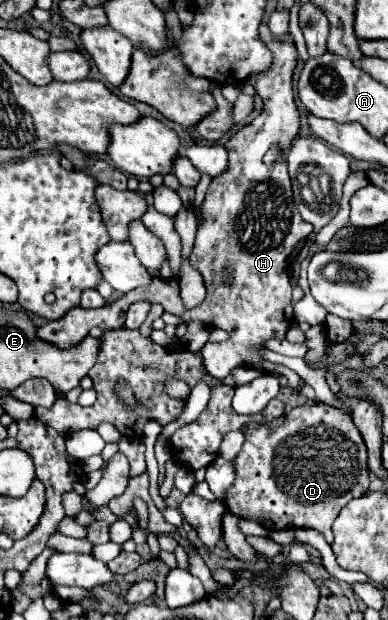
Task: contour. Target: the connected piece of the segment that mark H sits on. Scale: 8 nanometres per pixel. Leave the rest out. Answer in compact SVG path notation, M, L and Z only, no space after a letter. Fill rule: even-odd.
M260 24L260 36L264 44L274 52L274 64L272 70L260 76L252 76L248 78L248 82L264 100L264 110L254 118L252 124L244 126L228 140L226 150L230 166L228 172L214 178L206 190L202 204L204 222L198 226L194 250L190 256L192 266L198 268L204 276L208 290L206 300L200 306L186 310L180 298L178 280L164 282L158 276L152 276L152 282L148 286L136 288L108 306L96 310L74 308L64 318L44 324L42 328L38 328L40 340L52 342L58 348L72 348L72 344L84 340L94 326L102 330L116 330L124 326L128 306L132 302L148 300L150 304L162 304L166 312L182 316L184 320L200 320L230 334L224 344L202 350L206 372L214 378L224 378L236 366L258 366L262 342L286 336L294 321L288 258L292 256L294 248L310 232L314 232L314 226L304 222L300 212L296 212L284 156L300 134L300 112L292 88L292 76L298 62L296 44L290 34L282 38L272 36L266 24ZM272 146L280 148L280 160L268 166L262 158ZM224 270L234 278L232 288L224 286L222 282Z

